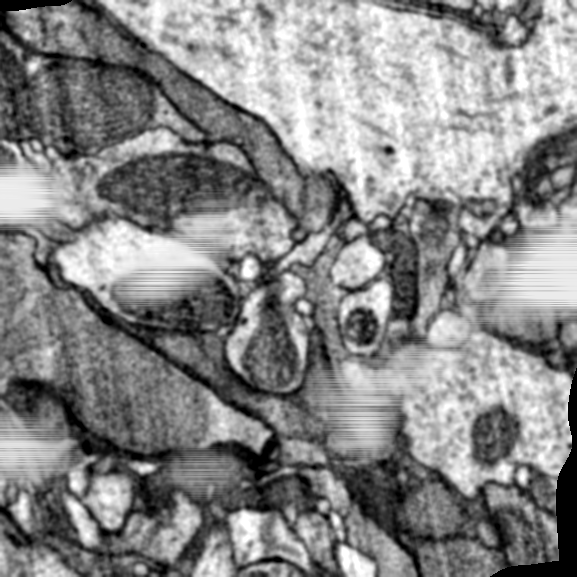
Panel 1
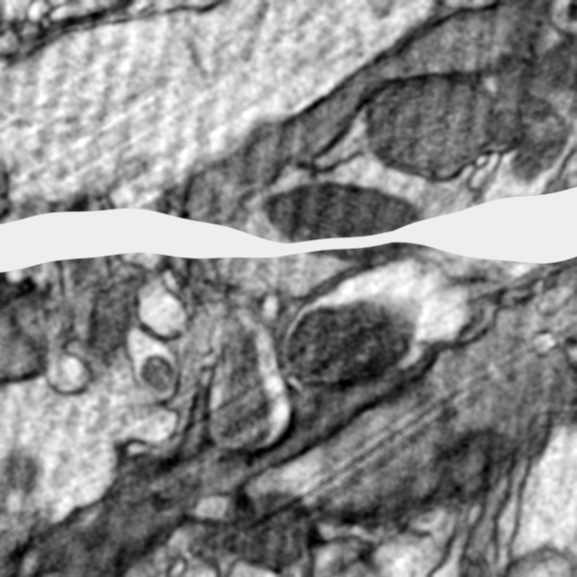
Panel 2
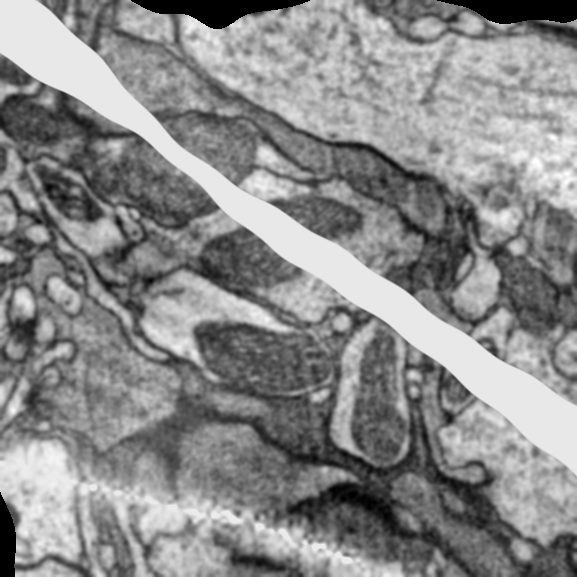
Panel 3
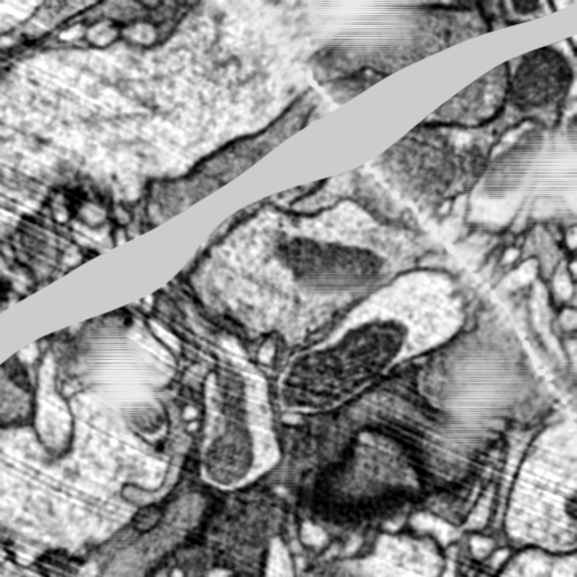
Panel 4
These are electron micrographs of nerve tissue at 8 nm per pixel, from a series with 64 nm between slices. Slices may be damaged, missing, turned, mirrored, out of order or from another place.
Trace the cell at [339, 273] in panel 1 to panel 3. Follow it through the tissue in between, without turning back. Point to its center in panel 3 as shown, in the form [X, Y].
[471, 299]

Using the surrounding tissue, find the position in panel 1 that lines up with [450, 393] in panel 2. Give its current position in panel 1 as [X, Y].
[68, 330]

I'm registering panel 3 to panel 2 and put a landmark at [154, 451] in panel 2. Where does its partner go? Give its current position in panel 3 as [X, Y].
[459, 471]

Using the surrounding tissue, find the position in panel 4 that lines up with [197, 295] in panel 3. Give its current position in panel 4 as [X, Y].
[399, 301]

